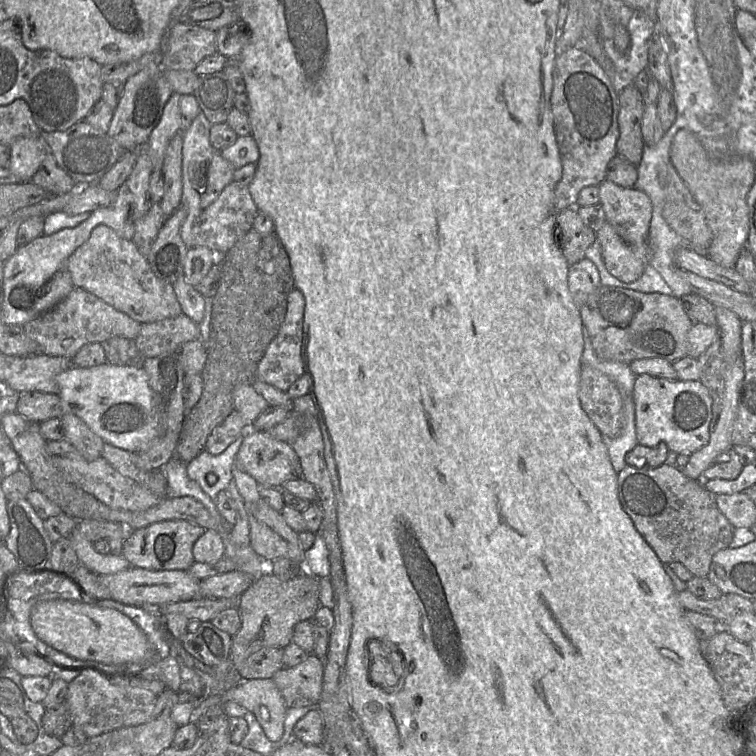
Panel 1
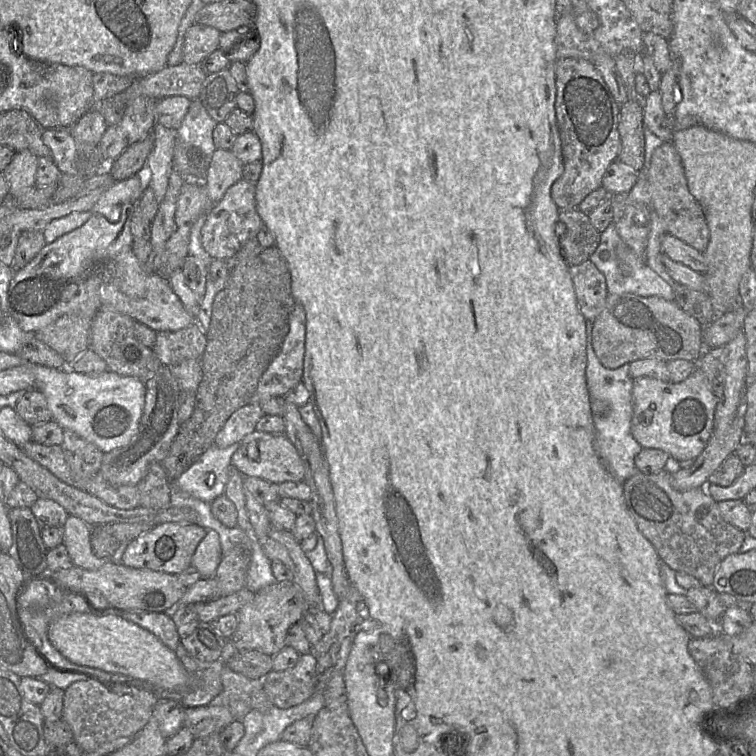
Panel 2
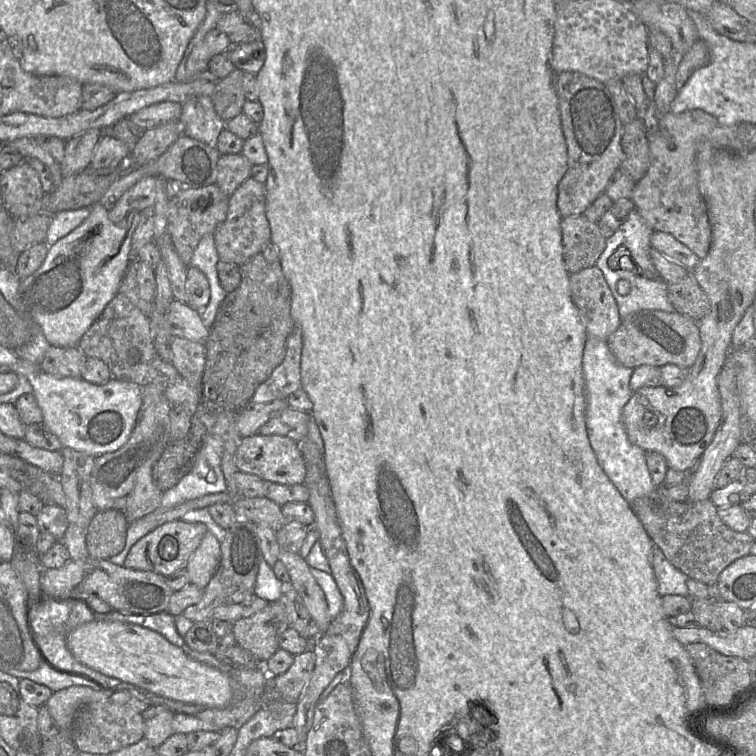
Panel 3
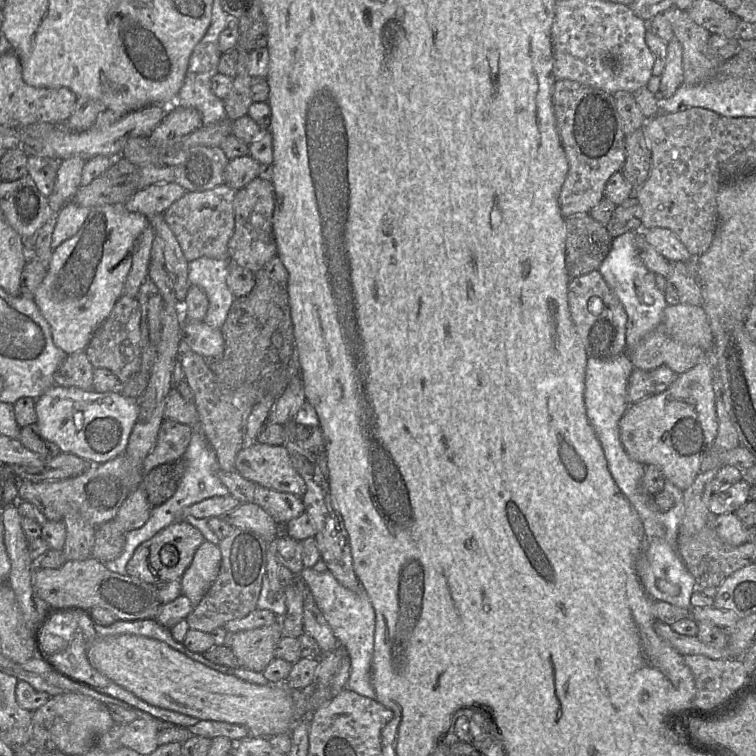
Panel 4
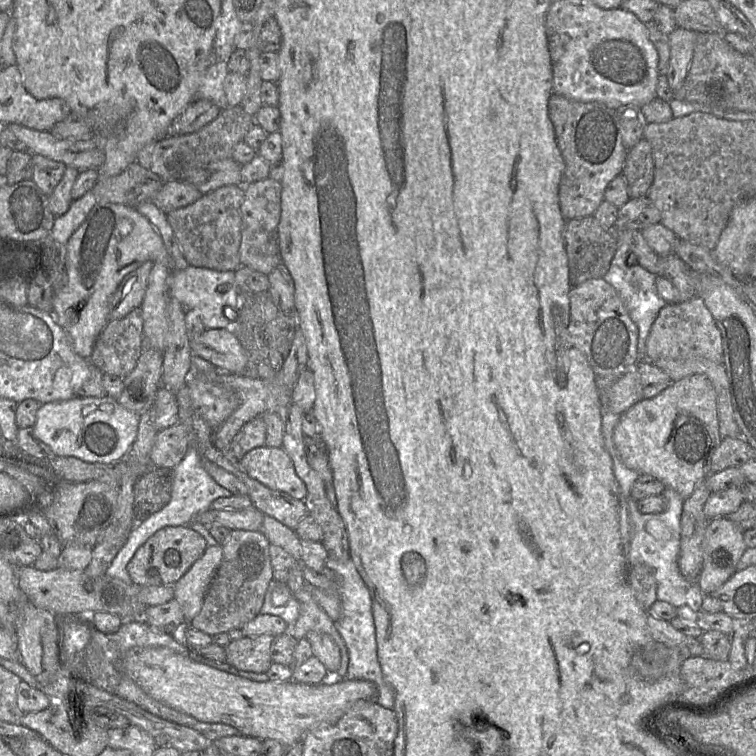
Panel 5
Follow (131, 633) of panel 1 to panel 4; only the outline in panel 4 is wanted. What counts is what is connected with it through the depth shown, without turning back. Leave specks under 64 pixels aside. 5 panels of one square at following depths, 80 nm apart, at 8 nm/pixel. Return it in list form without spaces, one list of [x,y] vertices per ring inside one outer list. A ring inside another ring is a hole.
[[[138,635],[97,637],[90,644],[87,657],[96,670],[151,705],[199,721],[212,720],[244,726],[249,737],[291,735],[298,721],[309,718],[337,692],[332,691],[330,685],[297,690],[284,684],[252,684],[196,662],[164,642]]]

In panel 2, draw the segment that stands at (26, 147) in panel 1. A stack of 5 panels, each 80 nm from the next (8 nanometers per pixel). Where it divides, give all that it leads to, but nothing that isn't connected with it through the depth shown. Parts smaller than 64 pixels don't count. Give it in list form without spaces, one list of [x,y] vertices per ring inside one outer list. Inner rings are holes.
[[[28,150],[16,151],[12,161],[3,170],[9,184],[9,195],[34,187],[38,157]]]

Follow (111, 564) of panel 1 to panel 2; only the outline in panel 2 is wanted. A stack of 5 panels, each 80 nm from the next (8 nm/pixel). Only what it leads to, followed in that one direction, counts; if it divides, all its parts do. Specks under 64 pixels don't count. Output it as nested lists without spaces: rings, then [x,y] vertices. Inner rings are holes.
[[[68,516],[64,525],[63,544],[74,566],[93,571],[111,562],[111,558],[100,558],[93,553],[91,528],[80,518]]]

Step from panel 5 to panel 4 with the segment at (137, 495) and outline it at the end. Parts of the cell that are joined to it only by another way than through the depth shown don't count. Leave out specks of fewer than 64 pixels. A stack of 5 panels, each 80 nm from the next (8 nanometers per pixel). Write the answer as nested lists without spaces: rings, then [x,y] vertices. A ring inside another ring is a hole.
[[[182,457],[175,462],[159,465],[144,476],[141,484],[151,507],[161,505],[173,496],[184,471]]]

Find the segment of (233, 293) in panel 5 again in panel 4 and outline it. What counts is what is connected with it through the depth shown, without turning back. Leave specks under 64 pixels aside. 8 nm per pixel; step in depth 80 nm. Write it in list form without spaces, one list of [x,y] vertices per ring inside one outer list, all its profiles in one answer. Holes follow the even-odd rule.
[[[200,257],[188,263],[188,283],[200,287],[207,295],[209,306],[204,322],[221,329],[236,296],[227,285],[229,259]]]

